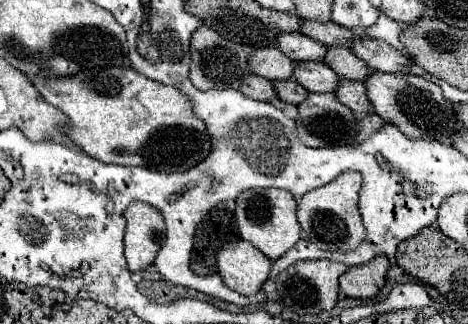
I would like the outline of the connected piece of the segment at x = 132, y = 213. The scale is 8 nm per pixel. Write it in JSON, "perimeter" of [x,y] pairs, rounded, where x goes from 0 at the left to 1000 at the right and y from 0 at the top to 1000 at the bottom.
{"perimeter":[[[284,620],[267,657],[267,793],[276,836],[314,830],[353,750],[353,676],[327,633]]]}

